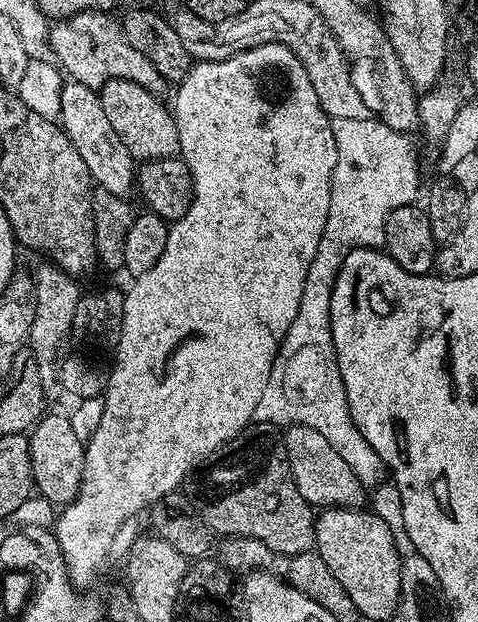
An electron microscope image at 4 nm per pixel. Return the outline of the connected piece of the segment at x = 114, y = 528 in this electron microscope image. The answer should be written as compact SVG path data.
M274 43L258 45L254 49L239 51L229 59L197 62L189 66L188 75L179 80L176 91L176 104L170 110L178 125L179 158L184 160L188 172L192 174L192 204L181 219L169 226L166 237L166 249L162 257L146 273L135 276L131 281L132 288L127 288L124 296L124 316L122 333L114 348L116 360L112 363L112 372L106 375L106 386L102 396L104 408L102 421L86 440L84 448L84 468L82 485L78 489L74 502L67 504L56 519L54 534L60 546L68 575L77 588L84 586L96 575L100 562L107 555L120 531L124 519L136 515L140 510L151 508L162 497L177 490L180 482L193 471L197 465L212 455L222 445L226 445L238 433L247 429L254 420L254 409L258 409L258 400L262 398L262 389L270 381L270 369L276 355L280 352L280 342L286 337L294 317L298 317L298 305L302 305L302 289L306 285L306 273L318 253L318 241L322 241L322 229L326 229L326 217L330 213L330 185L334 177L334 165L338 165L338 149L334 145L332 120L322 109L302 61L294 57L289 47Z

